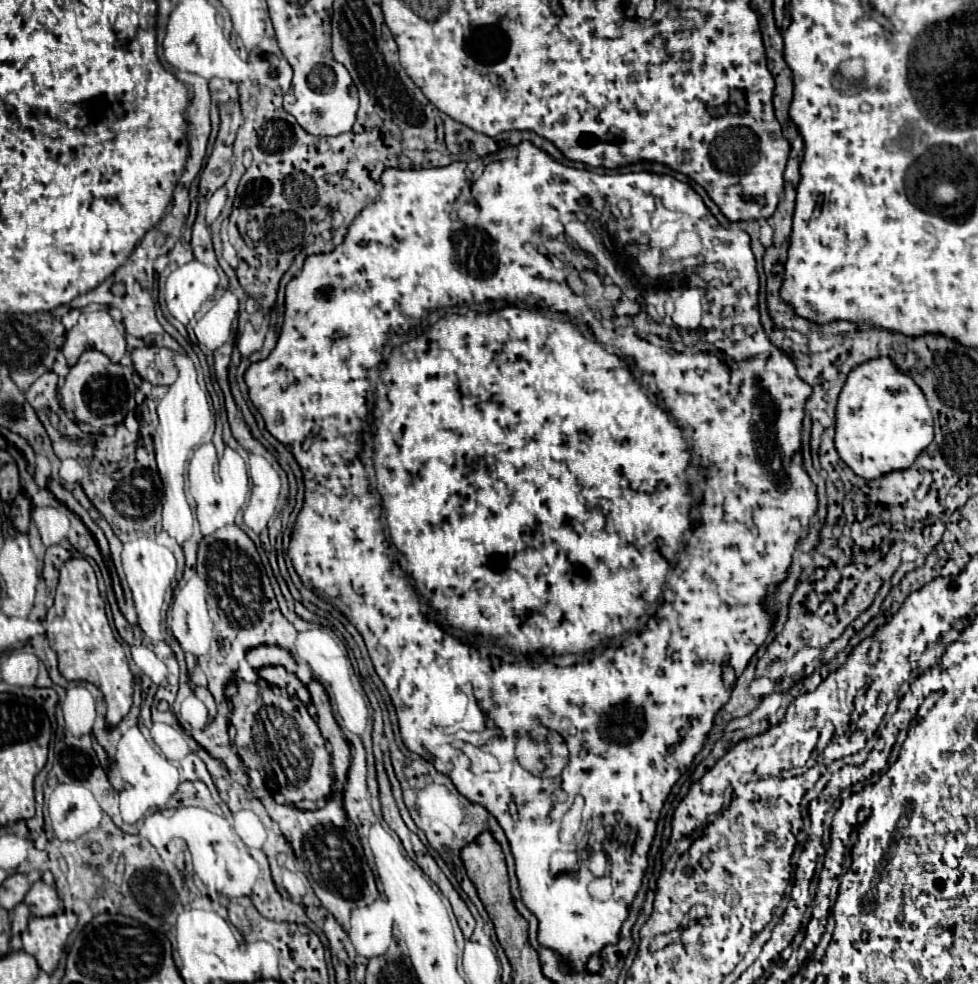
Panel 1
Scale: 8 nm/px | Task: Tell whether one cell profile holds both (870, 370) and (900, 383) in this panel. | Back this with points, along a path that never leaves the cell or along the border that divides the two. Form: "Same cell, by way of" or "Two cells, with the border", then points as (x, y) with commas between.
Same cell, by way of (885, 379)

